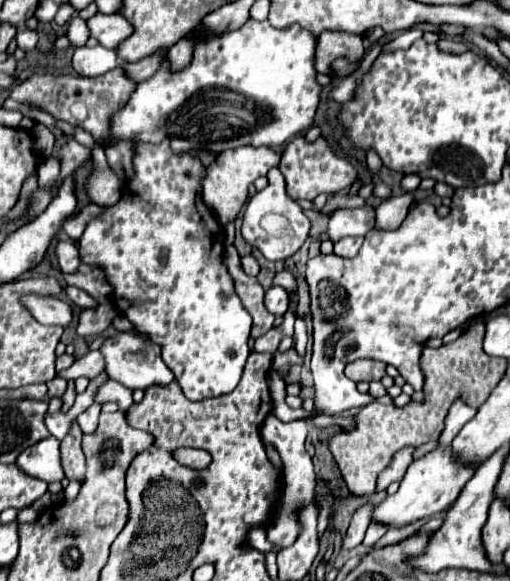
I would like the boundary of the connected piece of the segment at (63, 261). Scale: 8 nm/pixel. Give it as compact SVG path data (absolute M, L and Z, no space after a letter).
M58 241L56 245L56 255L58 255L58 267L64 273L76 273L82 259L78 255L78 249L70 241Z

